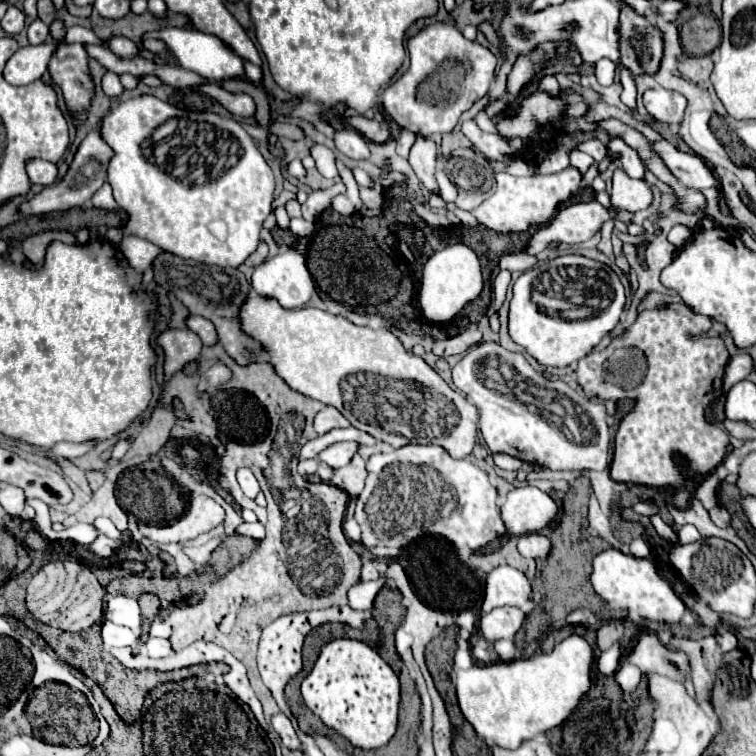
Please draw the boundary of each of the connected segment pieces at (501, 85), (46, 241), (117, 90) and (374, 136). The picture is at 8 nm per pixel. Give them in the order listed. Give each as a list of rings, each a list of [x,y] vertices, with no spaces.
[[[503,69],[497,73],[496,81],[490,86],[489,89],[489,101],[487,104],[500,99],[506,92],[507,77],[511,69],[507,73],[503,73]]]
[[[43,231],[39,235],[33,235],[29,239],[23,241],[23,253],[25,257],[33,263],[33,265],[41,265],[47,253],[47,247],[51,245],[51,241],[61,241],[67,245],[81,245],[73,233],[69,231]]]
[[[107,73],[107,75],[103,77],[103,91],[105,91],[105,95],[109,95],[111,99],[119,99],[125,89],[123,89],[123,85],[119,83],[119,79],[117,79],[115,73]]]
[[[357,115],[357,117],[347,119],[347,123],[353,129],[357,129],[365,139],[369,139],[373,143],[385,143],[391,137],[389,125],[387,123],[381,123],[381,121],[375,121],[375,119],[365,119],[365,117]]]

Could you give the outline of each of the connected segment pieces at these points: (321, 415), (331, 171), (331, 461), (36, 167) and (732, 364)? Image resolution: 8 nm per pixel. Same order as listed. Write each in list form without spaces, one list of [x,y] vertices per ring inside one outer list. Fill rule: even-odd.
[[[329,405],[325,409],[321,409],[315,417],[315,431],[319,435],[327,433],[333,427],[347,427],[347,425],[349,425],[349,421],[335,407],[329,407]]]
[[[313,143],[309,151],[311,151],[311,157],[315,159],[317,169],[319,169],[319,173],[321,173],[323,177],[327,177],[327,179],[337,177],[335,153],[333,153],[329,147],[325,147],[325,145],[321,145],[321,143]]]
[[[335,443],[319,453],[319,461],[337,469],[345,467],[355,453],[357,453],[357,443]]]
[[[33,159],[27,163],[27,173],[33,183],[39,185],[53,185],[57,181],[57,165],[43,159]]]
[[[741,353],[741,355],[735,355],[729,359],[727,363],[727,369],[725,369],[725,379],[723,379],[723,387],[725,391],[735,385],[737,381],[743,381],[753,369],[753,359],[747,355],[747,353]]]

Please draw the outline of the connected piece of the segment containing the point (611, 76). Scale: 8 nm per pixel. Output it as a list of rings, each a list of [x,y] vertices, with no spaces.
[[[599,59],[595,63],[595,75],[597,75],[597,81],[601,85],[613,85],[615,81],[615,63],[609,61],[609,59]]]

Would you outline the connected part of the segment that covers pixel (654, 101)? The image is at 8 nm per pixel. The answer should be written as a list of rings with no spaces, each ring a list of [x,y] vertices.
[[[649,89],[643,93],[645,109],[661,123],[671,127],[679,127],[683,121],[683,113],[687,109],[687,99],[681,93],[669,89]]]

